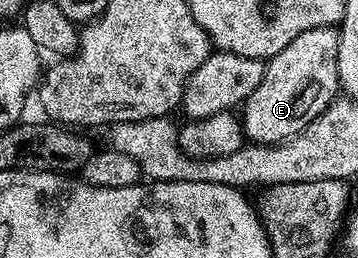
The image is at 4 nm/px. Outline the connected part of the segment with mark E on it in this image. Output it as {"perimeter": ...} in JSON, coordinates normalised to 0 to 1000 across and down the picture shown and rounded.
{"perimeter":[[[936,105],[860,116],[740,244],[732,318],[721,318],[676,407],[676,492],[701,554],[782,558],[830,527],[888,442],[916,430],[953,353],[947,159],[950,128]]]}

